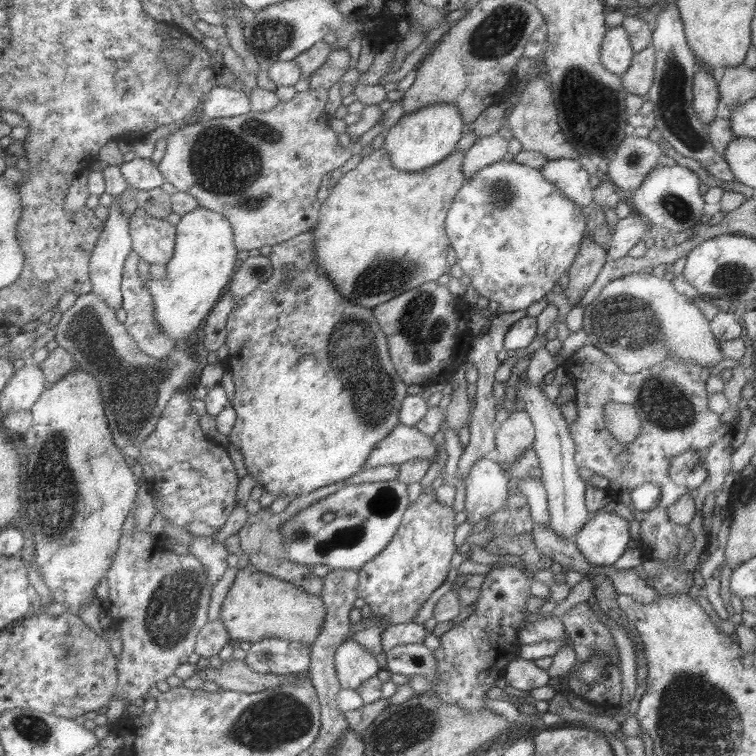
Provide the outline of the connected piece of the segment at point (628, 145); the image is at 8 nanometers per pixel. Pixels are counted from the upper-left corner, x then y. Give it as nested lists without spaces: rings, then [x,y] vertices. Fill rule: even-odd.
[[[627,133],[619,142],[614,158],[608,162],[606,178],[617,188],[622,199],[628,202],[633,190],[637,190],[649,172],[659,165],[659,156],[659,147],[651,145],[643,137]]]

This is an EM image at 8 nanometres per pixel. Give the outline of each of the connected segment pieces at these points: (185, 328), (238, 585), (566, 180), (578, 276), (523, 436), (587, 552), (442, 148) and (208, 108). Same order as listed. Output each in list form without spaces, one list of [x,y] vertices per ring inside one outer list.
[[[201,206],[180,217],[177,228],[176,253],[167,263],[166,276],[158,281],[149,279],[146,286],[151,291],[156,322],[161,330],[175,342],[181,342],[187,336],[196,341],[206,318],[227,292],[240,266],[236,231],[225,214]]]
[[[248,564],[240,570],[233,587],[226,594],[220,610],[233,642],[253,644],[266,638],[283,638],[313,645],[324,629],[327,605],[324,599],[303,587],[260,572]]]
[[[547,159],[540,172],[545,181],[557,186],[577,206],[592,206],[593,194],[588,182],[588,174],[581,168],[579,162]]]
[[[589,236],[582,238],[577,257],[568,270],[569,283],[563,288],[569,305],[573,307],[578,304],[606,260],[606,249],[603,246],[593,242]]]
[[[513,411],[497,425],[495,447],[497,463],[503,468],[509,467],[525,450],[529,450],[534,441],[534,426],[524,411]]]
[[[599,510],[591,514],[573,541],[587,563],[597,567],[612,566],[630,541],[627,520],[615,512]]]
[[[456,105],[429,106],[404,117],[385,136],[383,145],[392,155],[393,167],[406,172],[426,170],[444,162],[460,146],[468,125]]]
[[[217,86],[203,97],[203,109],[207,118],[235,117],[252,112],[252,103],[245,92]]]

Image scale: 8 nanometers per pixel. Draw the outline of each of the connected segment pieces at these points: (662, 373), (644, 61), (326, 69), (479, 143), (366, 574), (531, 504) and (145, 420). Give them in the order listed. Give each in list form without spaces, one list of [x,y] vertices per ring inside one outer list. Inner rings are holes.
[[[584,344],[573,354],[565,358],[560,364],[568,374],[574,386],[573,398],[576,406],[577,418],[568,425],[568,431],[575,444],[574,461],[577,468],[588,468],[595,475],[604,476],[609,480],[609,496],[615,503],[623,503],[631,511],[634,519],[639,522],[640,532],[638,538],[643,542],[645,552],[649,552],[651,561],[671,561],[677,556],[677,546],[685,535],[692,533],[693,545],[685,558],[679,562],[676,570],[662,570],[659,574],[651,576],[652,588],[659,595],[684,594],[693,590],[693,572],[699,556],[705,553],[708,535],[701,525],[701,518],[693,518],[693,524],[674,525],[668,520],[667,507],[671,506],[681,494],[691,494],[692,498],[699,498],[695,502],[697,512],[701,512],[705,495],[709,492],[719,492],[727,473],[731,471],[730,454],[725,448],[730,446],[735,434],[733,425],[721,423],[719,415],[709,410],[707,406],[707,392],[705,380],[712,372],[697,362],[677,360],[667,356],[665,360],[649,368],[639,370],[633,374],[625,374],[617,368],[617,364],[601,349],[592,344]],[[607,402],[620,402],[635,407],[640,420],[640,431],[633,442],[621,444],[617,442],[605,428],[603,422],[603,407]],[[685,450],[697,450],[705,458],[707,478],[701,484],[701,492],[696,496],[694,492],[676,490],[673,481],[667,475],[667,468],[673,456]],[[619,452],[629,452],[627,463],[617,463],[615,456]],[[644,482],[650,482],[659,487],[660,499],[657,507],[648,512],[636,510],[631,503],[630,494]]]
[[[651,46],[634,54],[629,68],[620,76],[620,84],[628,94],[645,98],[653,82],[654,61],[654,51]]]
[[[335,48],[327,62],[310,77],[309,87],[331,90],[331,86],[341,82],[341,78],[350,70],[350,64],[351,54],[349,54],[349,50]]]
[[[495,133],[491,136],[477,139],[466,152],[464,161],[464,174],[467,180],[471,179],[479,170],[485,169],[489,164],[501,161],[507,152],[509,142],[503,136]]]
[[[423,490],[417,501],[410,504],[392,544],[360,571],[359,597],[372,609],[371,617],[381,620],[381,625],[369,625],[352,636],[373,655],[383,653],[383,632],[389,626],[413,622],[431,594],[447,581],[451,560],[457,553],[455,532],[461,518],[452,506],[437,502],[434,490]]]
[[[525,476],[519,477],[519,479],[508,477],[508,480],[512,486],[515,486],[525,496],[532,522],[549,528],[550,517],[546,490],[540,479]]]
[[[98,294],[81,295],[71,307],[62,314],[54,339],[73,354],[80,368],[89,370],[101,382],[106,414],[119,449],[131,444],[139,448],[155,432],[171,397],[197,370],[194,349],[173,351],[169,357],[156,360],[139,348],[126,323],[117,320],[117,312]]]

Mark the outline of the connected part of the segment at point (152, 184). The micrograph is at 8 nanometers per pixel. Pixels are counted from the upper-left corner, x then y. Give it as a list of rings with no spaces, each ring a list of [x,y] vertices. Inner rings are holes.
[[[152,157],[135,158],[130,162],[124,162],[121,169],[128,185],[133,185],[139,191],[153,190],[167,182],[160,166],[152,160]]]

